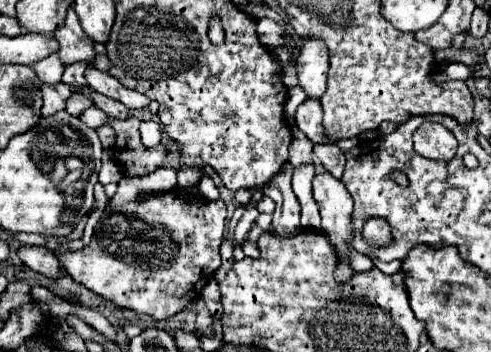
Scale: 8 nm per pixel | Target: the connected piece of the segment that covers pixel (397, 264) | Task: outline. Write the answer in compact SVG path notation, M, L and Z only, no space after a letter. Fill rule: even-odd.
M369 255L369 257L372 259L374 266L378 267L378 269L380 269L383 273L386 273L387 275L394 274L400 271L402 266L402 260L394 260L389 263L386 263L386 262L380 261L374 255Z

